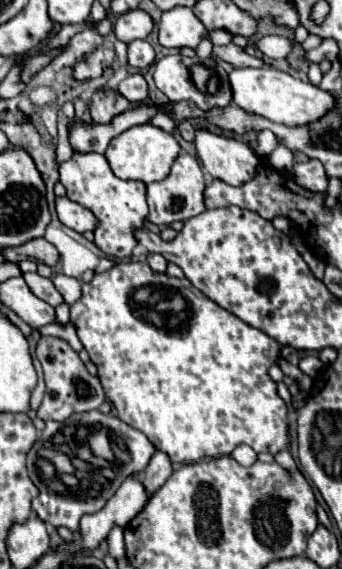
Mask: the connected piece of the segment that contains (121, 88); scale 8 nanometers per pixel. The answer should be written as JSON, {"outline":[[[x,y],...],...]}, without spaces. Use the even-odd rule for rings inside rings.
{"outline":[[[140,73],[128,75],[118,87],[118,93],[122,93],[130,103],[142,103],[148,97],[148,85]]]}

